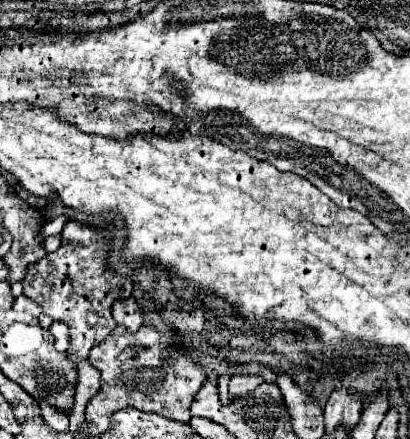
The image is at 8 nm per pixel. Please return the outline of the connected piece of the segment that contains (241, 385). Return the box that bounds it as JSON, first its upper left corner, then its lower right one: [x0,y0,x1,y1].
[229,375,263,397]

